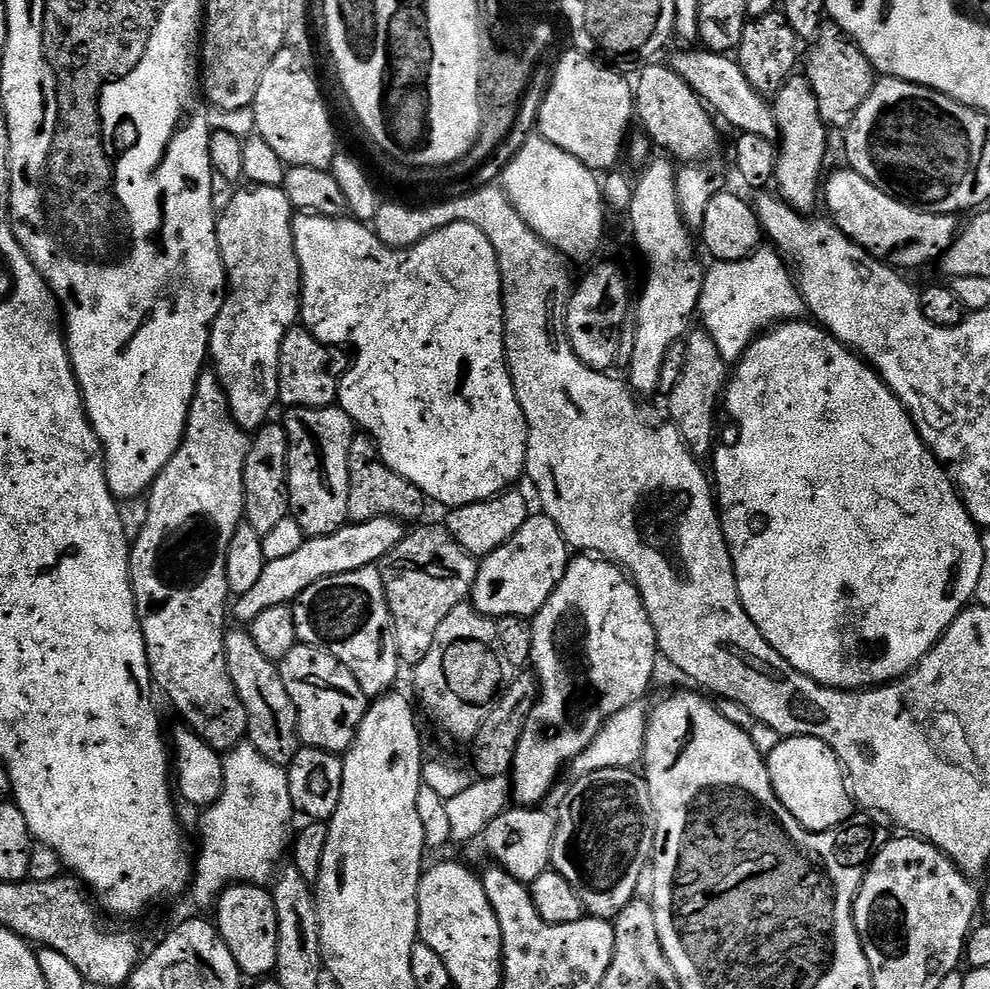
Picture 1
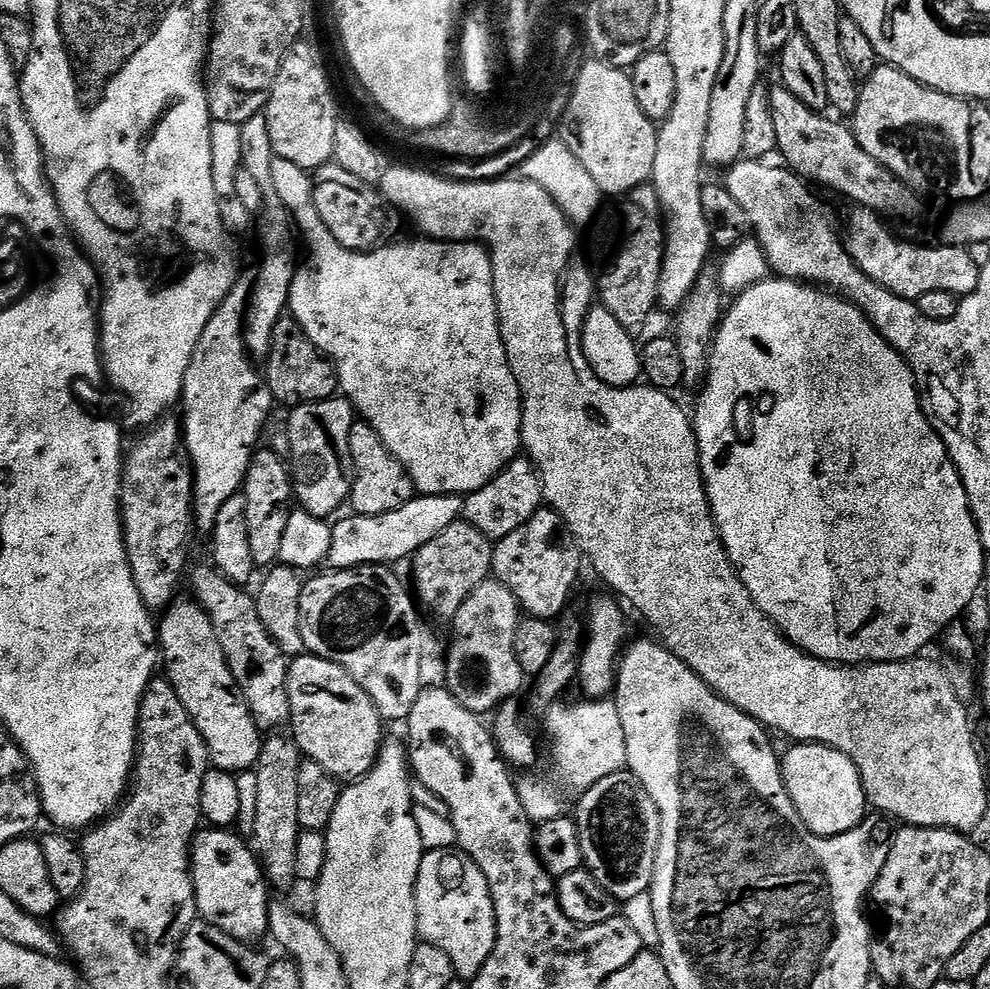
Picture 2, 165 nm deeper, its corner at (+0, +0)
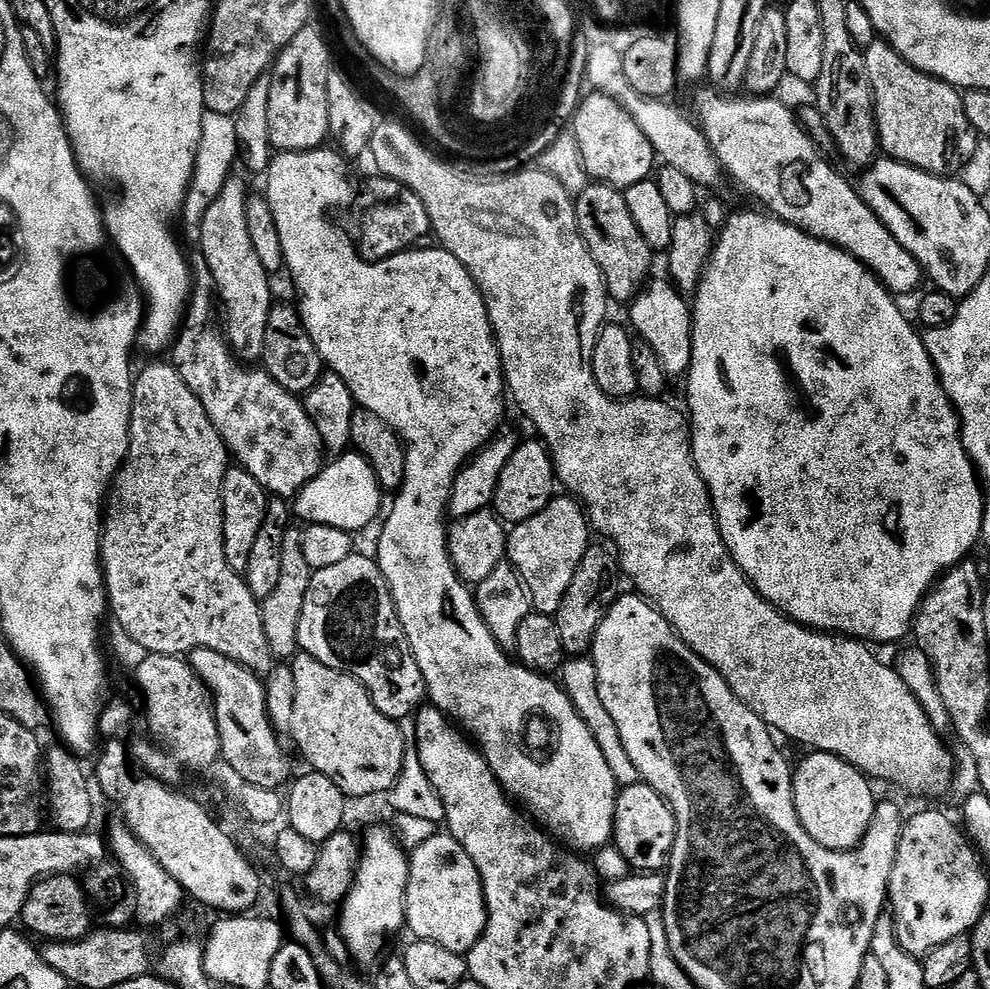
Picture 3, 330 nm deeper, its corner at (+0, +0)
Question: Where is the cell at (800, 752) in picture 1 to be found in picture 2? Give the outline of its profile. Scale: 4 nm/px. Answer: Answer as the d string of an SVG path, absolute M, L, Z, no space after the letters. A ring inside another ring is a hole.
M793 743L789 752L783 753L780 761L780 773L784 779L786 790L790 794L790 802L794 802L794 810L802 818L802 822L811 832L819 836L837 836L858 826L866 815L866 797L860 781L858 770L846 754L825 744Z

